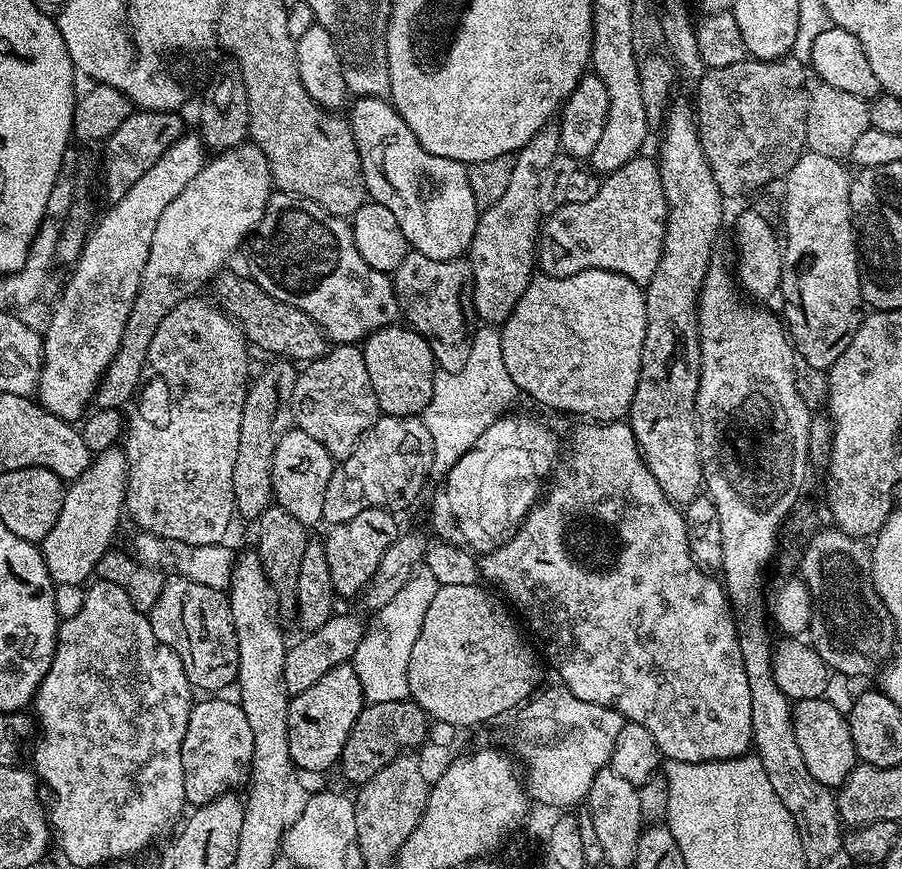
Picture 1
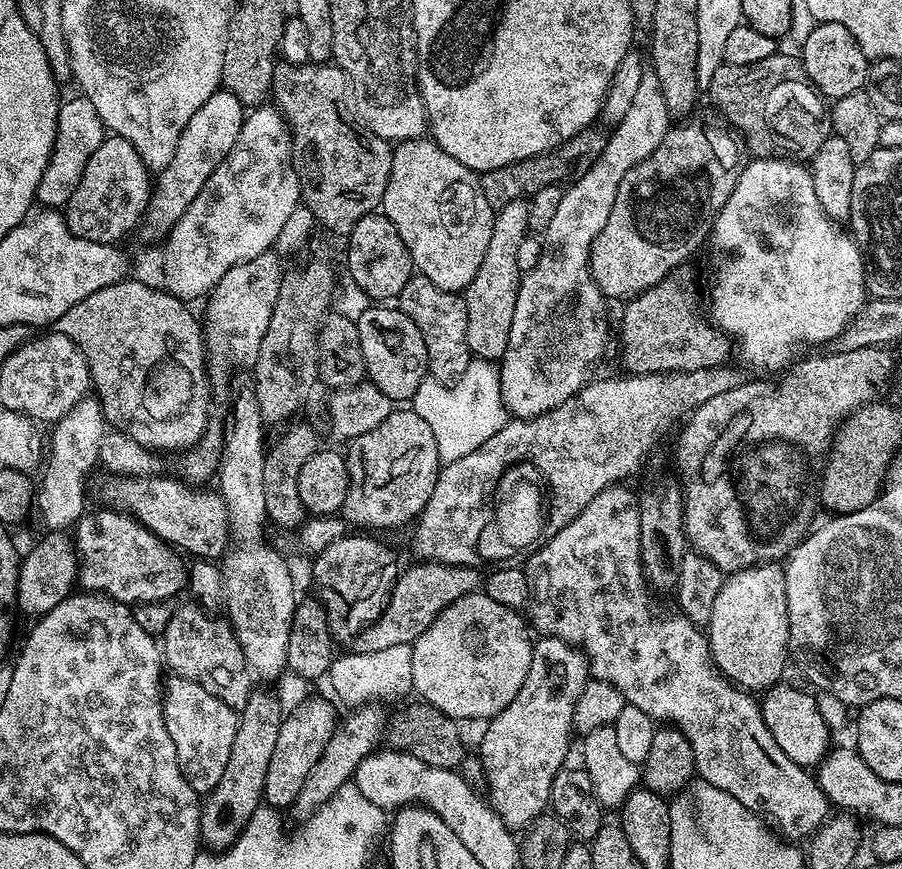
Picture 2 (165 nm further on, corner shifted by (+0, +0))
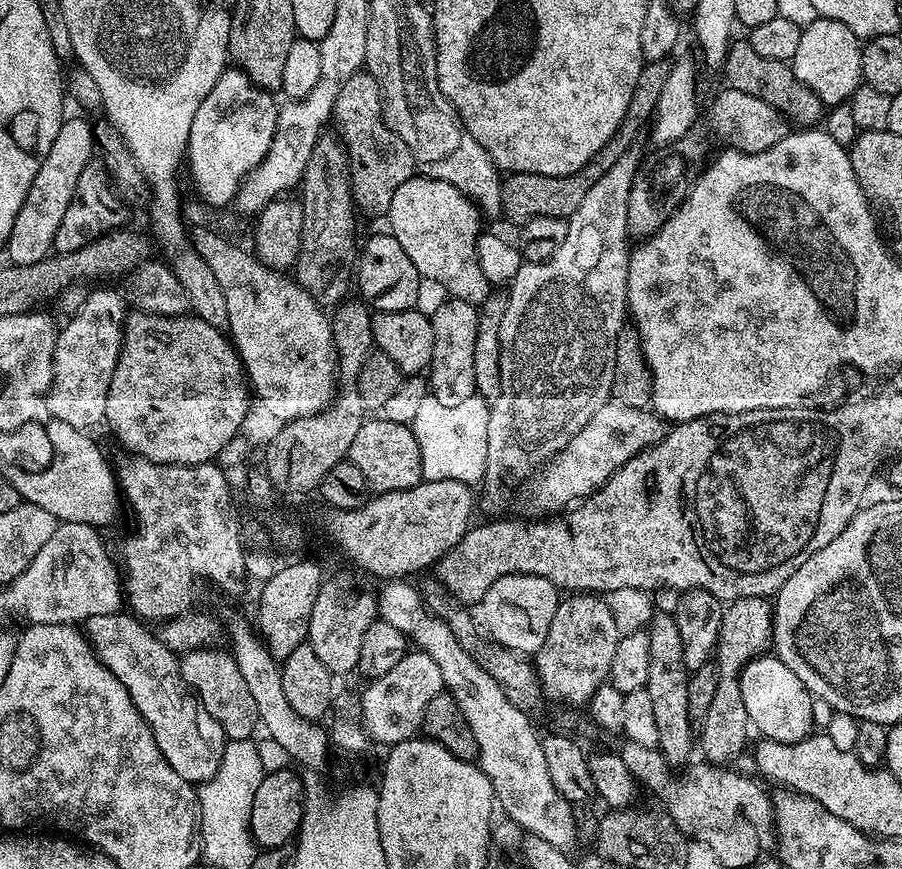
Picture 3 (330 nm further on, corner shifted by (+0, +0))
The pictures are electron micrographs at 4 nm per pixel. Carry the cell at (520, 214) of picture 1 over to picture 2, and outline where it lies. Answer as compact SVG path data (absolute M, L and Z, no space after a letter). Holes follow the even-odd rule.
M521 198L502 206L492 217L490 243L478 274L469 282L462 295L466 302L466 342L468 351L477 360L503 361L506 342L510 342L510 322L514 322L514 302L518 302L518 286L522 275L520 247L530 236L528 200Z

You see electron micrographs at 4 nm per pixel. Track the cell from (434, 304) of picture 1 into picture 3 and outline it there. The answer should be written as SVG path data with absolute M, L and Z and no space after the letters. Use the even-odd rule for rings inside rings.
M448 298L445 301L445 304L438 305L433 312L430 312L432 329L434 330L434 354L426 369L427 387L430 389L430 395L438 398L438 402L442 402L442 406L459 406L465 398L476 395L474 342L478 338L480 313L477 305L467 304L465 300Z

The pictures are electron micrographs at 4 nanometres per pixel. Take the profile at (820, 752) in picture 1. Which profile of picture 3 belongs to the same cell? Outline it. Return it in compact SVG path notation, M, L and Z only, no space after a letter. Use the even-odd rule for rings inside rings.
M774 654L759 656L750 661L740 672L740 689L742 690L742 703L746 706L749 725L761 733L763 739L793 744L799 740L813 735L812 728L812 704L814 698L802 686L798 674L786 666Z

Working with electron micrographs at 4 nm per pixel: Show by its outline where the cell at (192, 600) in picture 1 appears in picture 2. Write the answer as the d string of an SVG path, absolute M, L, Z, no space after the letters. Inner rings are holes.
M191 602L192 604L184 604L181 608L177 607L175 611L173 611L172 617L170 618L170 622L166 626L166 630L162 634L162 660L165 665L168 664L172 667L171 671L175 673L177 676L181 676L182 678L186 678L190 682L198 682L198 686L202 686L202 690L208 691L210 694L214 694L214 698L218 698L222 702L226 702L226 706L230 706L231 708L235 708L237 710L241 710L246 706L247 698L254 689L254 681L253 673L250 671L249 666L246 661L244 661L244 651L242 650L242 646L236 640L236 634L233 631L233 627L231 623L227 619L221 618L219 620L218 617L212 616L216 614L209 614L199 603Z

